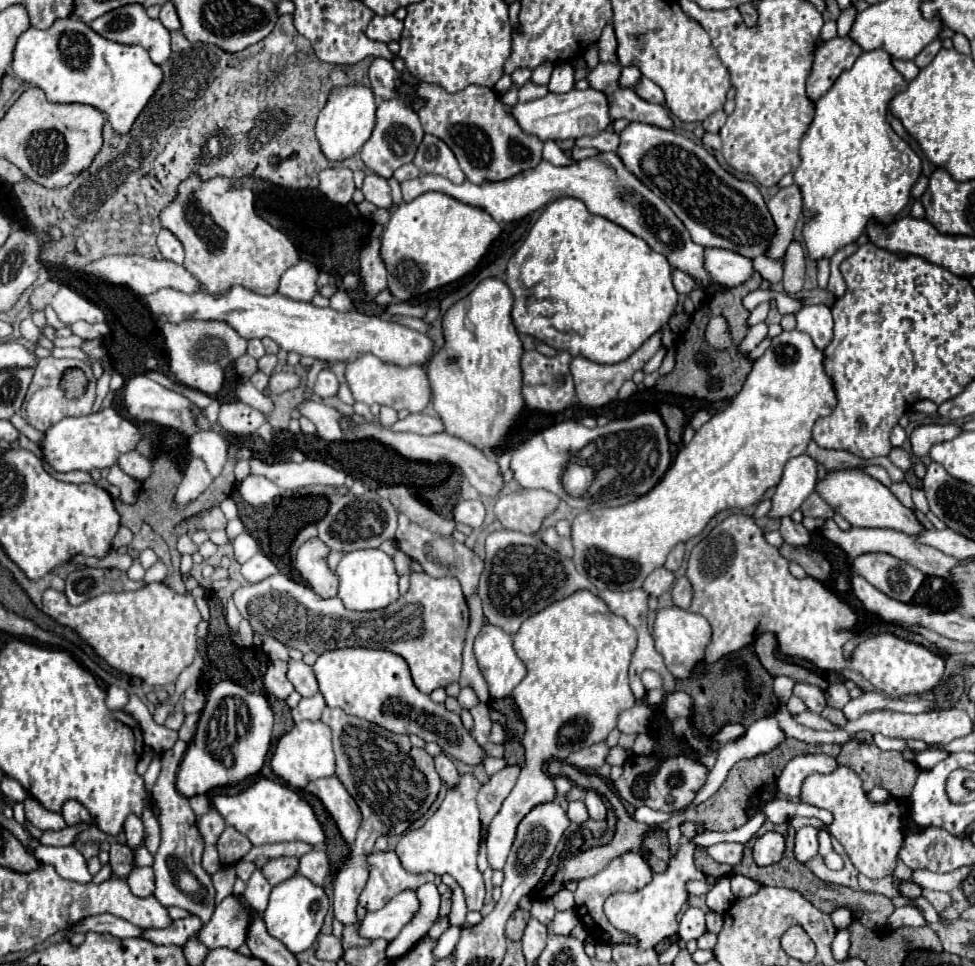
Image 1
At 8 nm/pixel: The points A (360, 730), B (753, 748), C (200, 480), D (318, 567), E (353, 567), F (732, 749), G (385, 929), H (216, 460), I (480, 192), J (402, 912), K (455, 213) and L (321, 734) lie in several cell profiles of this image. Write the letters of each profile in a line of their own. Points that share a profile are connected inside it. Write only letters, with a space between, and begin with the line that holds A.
A
B F
C
D
E
G J
H
I
K
L

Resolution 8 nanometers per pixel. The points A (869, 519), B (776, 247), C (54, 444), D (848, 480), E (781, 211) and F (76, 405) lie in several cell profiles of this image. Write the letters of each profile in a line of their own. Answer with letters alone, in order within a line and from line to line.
A D
B E
C
F

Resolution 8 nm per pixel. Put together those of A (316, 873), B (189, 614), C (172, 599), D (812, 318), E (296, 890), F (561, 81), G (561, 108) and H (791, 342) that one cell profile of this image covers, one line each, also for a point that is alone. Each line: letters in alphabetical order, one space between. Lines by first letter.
A
B C
D
E
F
G
H

